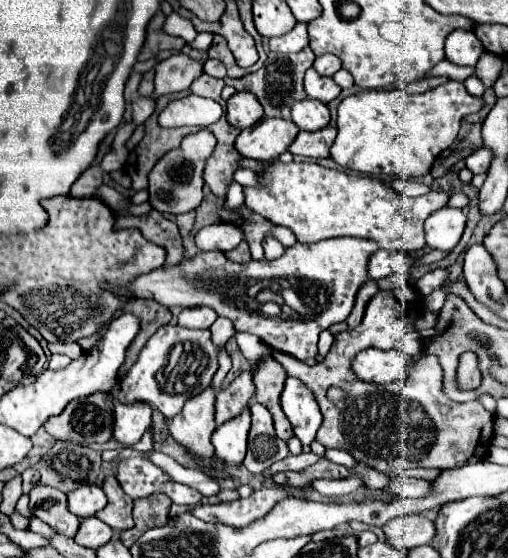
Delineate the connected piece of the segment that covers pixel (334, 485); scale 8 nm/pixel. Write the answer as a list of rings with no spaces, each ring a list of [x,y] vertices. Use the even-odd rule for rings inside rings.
[[[353,472],[349,478],[343,478],[343,480],[317,480],[317,482],[311,482],[311,488],[317,490],[325,498],[335,498],[335,496],[347,496],[347,494],[355,492],[361,484],[363,482]]]

